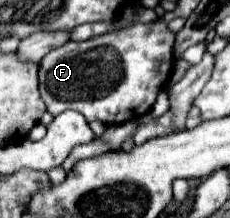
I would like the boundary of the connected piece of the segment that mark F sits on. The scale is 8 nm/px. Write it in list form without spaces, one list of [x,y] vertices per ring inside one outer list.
[[[164,19],[148,25],[128,25],[86,41],[68,41],[40,61],[38,77],[46,109],[52,115],[74,109],[80,111],[88,123],[98,119],[106,125],[140,119],[140,115],[152,109],[160,87],[170,79],[174,67],[172,45],[174,33]]]

